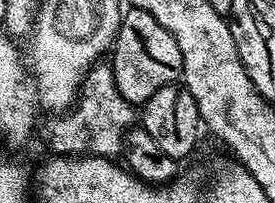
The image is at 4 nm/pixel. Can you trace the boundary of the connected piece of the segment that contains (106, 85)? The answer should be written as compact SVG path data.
M99 62L87 74L73 108L61 114L51 115L41 125L40 136L42 132L43 142L51 148L49 151L59 156L85 154L118 158L123 155L124 141L135 124L135 105L128 103L118 89L113 67L109 63Z

